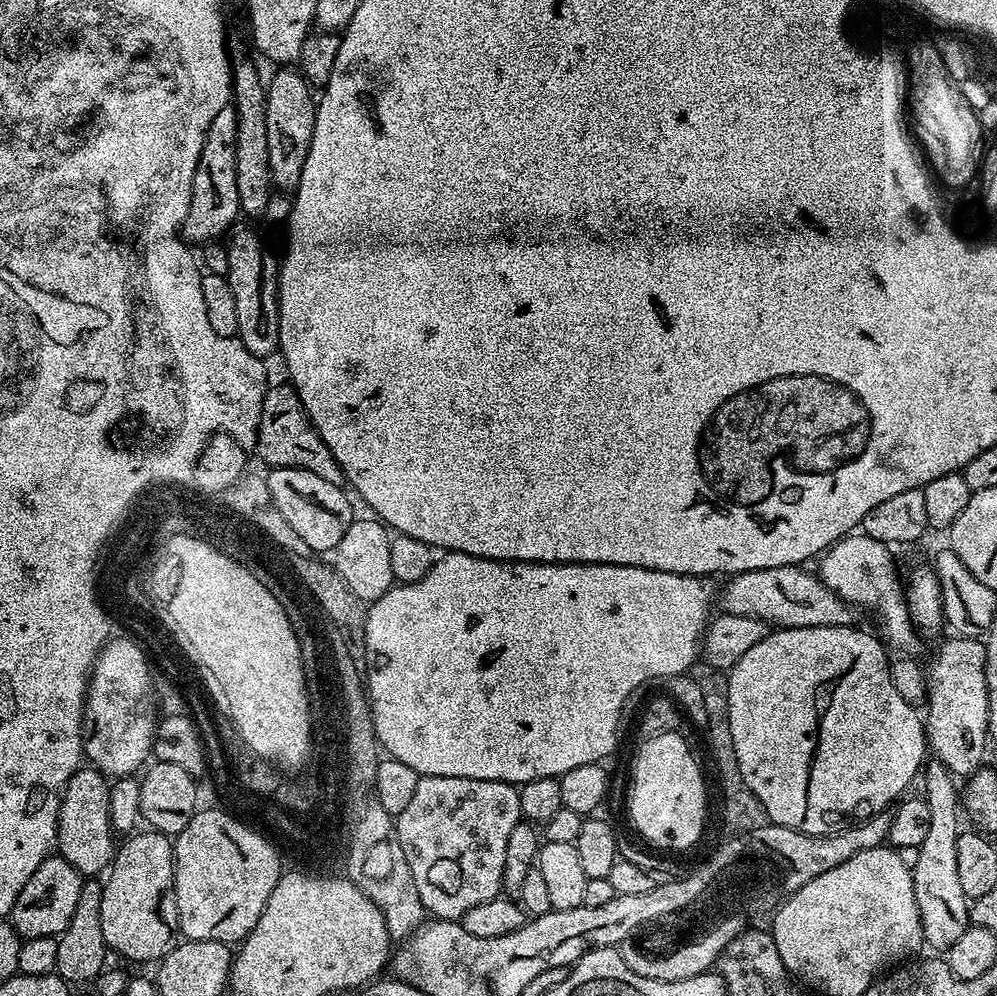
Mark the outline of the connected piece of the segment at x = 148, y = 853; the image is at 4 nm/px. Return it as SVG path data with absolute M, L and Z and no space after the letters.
M140 830L129 835L128 840L119 845L110 865L112 877L102 884L102 938L109 949L118 953L125 961L153 960L159 962L178 943L178 925L176 922L176 887L174 886L174 870L176 858L174 844L163 832Z

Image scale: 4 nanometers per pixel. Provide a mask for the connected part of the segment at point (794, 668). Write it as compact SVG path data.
M814 626L811 630L798 628L772 630L766 638L762 638L762 642L758 642L758 646L746 650L746 654L742 654L742 658L738 658L738 662L727 673L730 694L728 711L730 738L734 738L734 754L738 758L738 770L742 770L742 778L746 786L750 786L754 798L762 802L771 823L781 824L811 836L829 836L859 821L868 820L880 812L889 811L905 795L903 792L911 786L912 779L915 776L917 779L921 775L926 764L924 721L921 713L916 713L919 711L910 702L906 702L902 694L898 694L898 689L894 686L894 678L890 676L890 656L884 653L885 645L881 637L876 636L863 632L860 626L842 628Z

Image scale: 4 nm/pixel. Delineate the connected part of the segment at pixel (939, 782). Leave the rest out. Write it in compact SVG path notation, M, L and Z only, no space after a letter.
M932 762L923 769L922 781L924 780L923 799L928 806L928 829L926 838L921 842L919 848L915 849L914 856L916 861L911 861L912 881L914 882L914 898L918 902L920 911L920 921L924 931L924 944L927 947L940 948L946 950L970 926L969 921L969 901L962 894L962 886L958 882L958 838L962 831L959 816L962 816L962 802L958 797L958 788L956 792L957 777L953 776L952 771L944 764Z

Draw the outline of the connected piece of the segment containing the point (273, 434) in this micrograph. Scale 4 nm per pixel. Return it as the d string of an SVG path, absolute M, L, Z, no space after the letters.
M273 383L262 398L262 418L258 418L258 438L254 453L261 465L268 464L273 468L301 468L310 470L310 474L318 474L331 484L343 485L345 483L342 466L330 454L330 446L322 442L322 438L316 433L312 423L308 421L306 410L298 398L296 389L291 383Z

